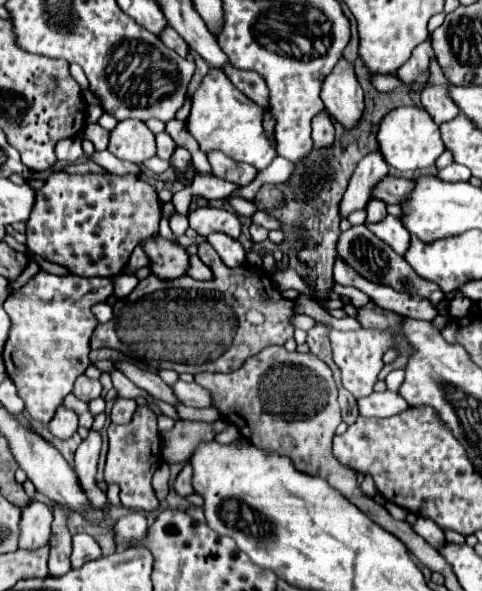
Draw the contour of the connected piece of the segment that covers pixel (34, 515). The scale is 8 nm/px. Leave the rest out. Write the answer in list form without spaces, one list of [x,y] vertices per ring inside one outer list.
[[[32,501],[20,517],[20,549],[34,551],[48,545],[52,525],[52,509],[46,503]]]

